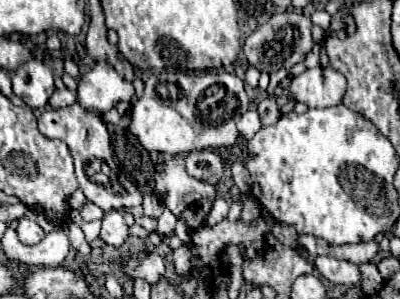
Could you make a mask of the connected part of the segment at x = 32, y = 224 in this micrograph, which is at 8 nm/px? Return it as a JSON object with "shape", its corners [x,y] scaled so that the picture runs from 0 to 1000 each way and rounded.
{"shape":[[[73,729],[48,736],[43,783],[48,783],[48,803],[58,816],[93,816],[93,809],[103,809],[113,796],[113,769],[88,736],[73,736]]]}

